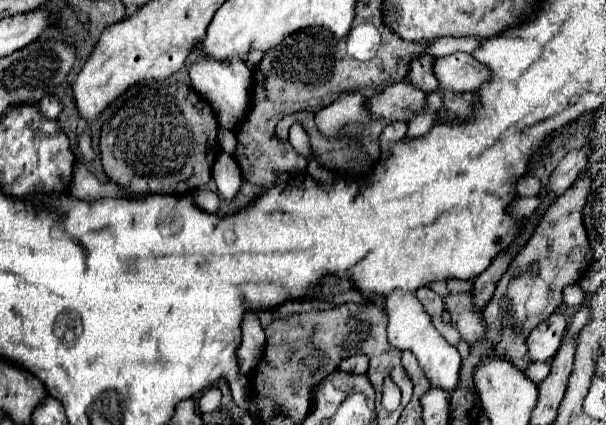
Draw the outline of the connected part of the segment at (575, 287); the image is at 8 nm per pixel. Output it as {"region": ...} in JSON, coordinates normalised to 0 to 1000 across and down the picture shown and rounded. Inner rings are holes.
{"region":[[[942,668],[929,682],[929,715],[955,720],[962,706],[965,706],[965,687],[955,678],[955,668]]]}

